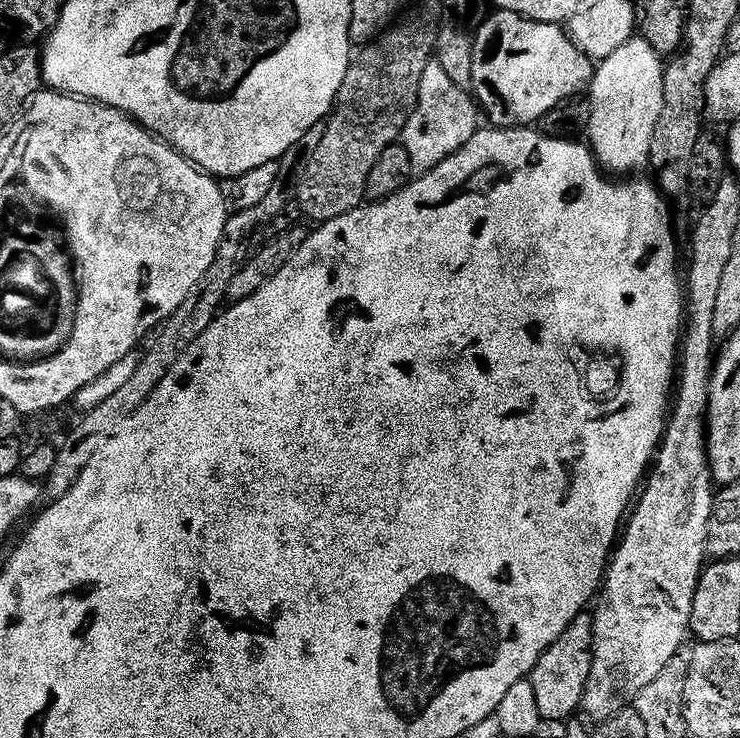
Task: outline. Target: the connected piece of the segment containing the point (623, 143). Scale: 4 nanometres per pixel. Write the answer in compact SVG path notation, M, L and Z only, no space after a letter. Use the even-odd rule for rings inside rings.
M643 38L628 40L626 46L618 46L610 58L599 61L590 85L592 100L588 104L590 122L586 140L605 173L636 174L639 168L649 167L650 138L654 138L654 126L664 105L665 67L654 46Z

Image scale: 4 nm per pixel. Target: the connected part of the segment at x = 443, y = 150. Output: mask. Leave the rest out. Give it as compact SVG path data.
M437 62L428 64L422 73L422 86L418 86L416 108L406 122L402 137L413 169L420 174L429 172L431 168L450 158L450 154L462 150L462 146L466 146L466 142L470 142L470 138L474 138L474 134L481 127L482 120L479 119L481 117L473 97L454 85Z

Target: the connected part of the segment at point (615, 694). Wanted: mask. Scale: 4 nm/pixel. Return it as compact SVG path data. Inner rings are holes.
M684 360L681 361L676 391L672 400L669 414L665 421L664 434L661 436L659 448L654 458L649 476L647 477L645 486L641 491L639 500L623 529L621 538L613 551L609 566L605 571L605 578L601 585L593 613L592 635L592 664L590 670L590 678L586 682L586 690L584 691L584 703L582 712L585 717L591 718L593 721L608 720L615 712L624 711L625 707L631 705L635 701L636 696L643 688L654 678L658 678L658 674L662 674L662 670L666 668L668 662L672 661L676 655L681 653L681 646L688 638L690 632L690 611L693 609L694 590L697 589L697 582L700 581L700 575L706 564L705 550L707 523L710 520L710 510L713 508L715 500L714 481L710 466L708 463L708 453L706 445L706 411L708 409L708 388L710 386L710 376L713 370L713 361L704 362L704 372L696 372L694 366Z

